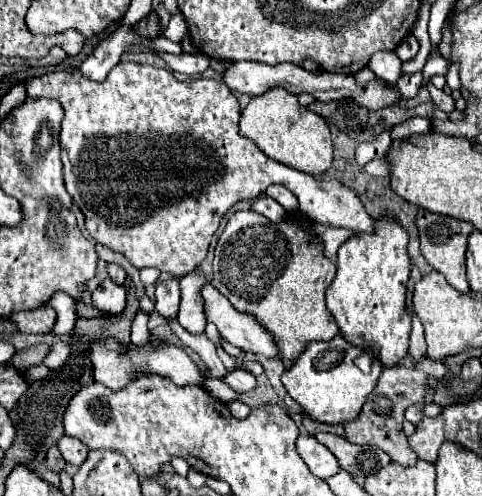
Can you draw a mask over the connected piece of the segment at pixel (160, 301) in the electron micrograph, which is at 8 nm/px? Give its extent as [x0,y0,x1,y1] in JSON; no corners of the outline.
[155,278,181,318]

